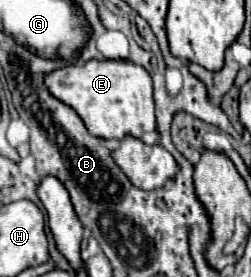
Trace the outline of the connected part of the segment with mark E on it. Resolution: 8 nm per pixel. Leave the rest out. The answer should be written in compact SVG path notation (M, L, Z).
M88 61L68 65L46 77L48 91L70 105L94 137L102 139L142 139L144 133L156 131L156 113L152 97L152 77L132 61Z

